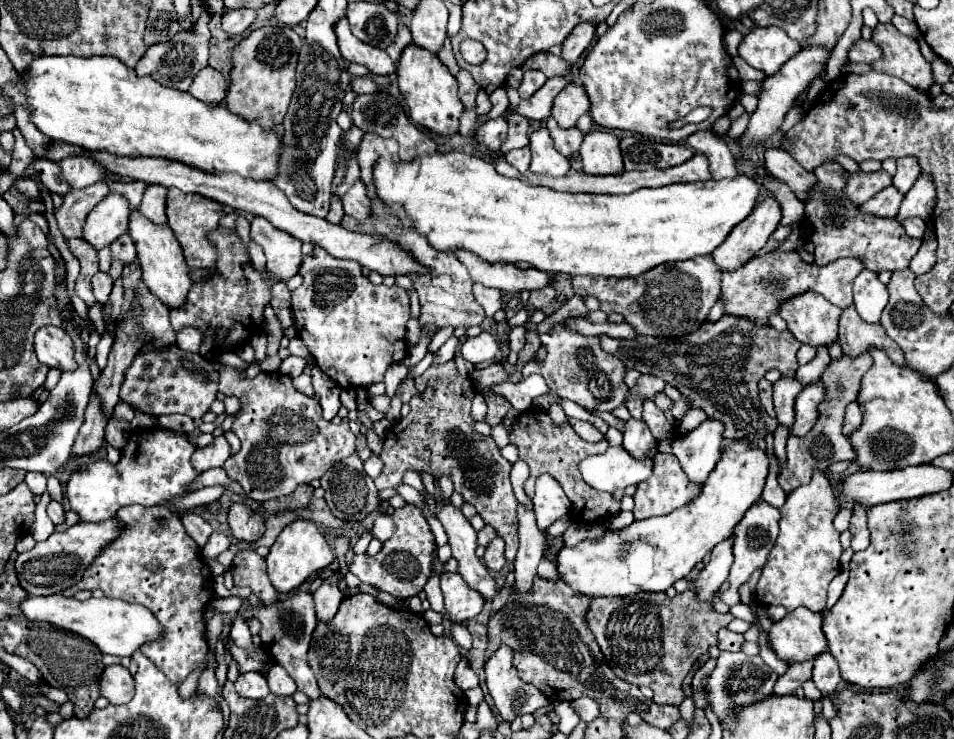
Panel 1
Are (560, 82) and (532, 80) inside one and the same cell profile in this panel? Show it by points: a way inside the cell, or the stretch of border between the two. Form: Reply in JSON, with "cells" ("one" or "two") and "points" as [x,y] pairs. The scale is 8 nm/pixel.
{"cells":"two","points":[[522,100],[531,99],[532,95],[538,89],[540,89],[540,87],[544,86],[544,83],[547,81],[547,78]]}

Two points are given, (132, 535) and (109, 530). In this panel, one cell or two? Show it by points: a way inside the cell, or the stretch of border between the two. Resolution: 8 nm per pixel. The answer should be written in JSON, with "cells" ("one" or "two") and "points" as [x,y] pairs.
{"cells":"two","points":[[90,565],[97,556],[101,555],[101,552],[105,551],[105,548],[111,547],[112,543],[120,538],[125,525],[118,518],[115,518]]}

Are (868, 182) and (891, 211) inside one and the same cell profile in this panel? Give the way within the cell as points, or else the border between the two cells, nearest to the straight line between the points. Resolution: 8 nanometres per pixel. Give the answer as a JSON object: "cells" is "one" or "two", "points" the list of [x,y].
{"cells":"two","points":[[858,206],[869,201],[876,193],[883,191],[886,187],[893,184]]}

